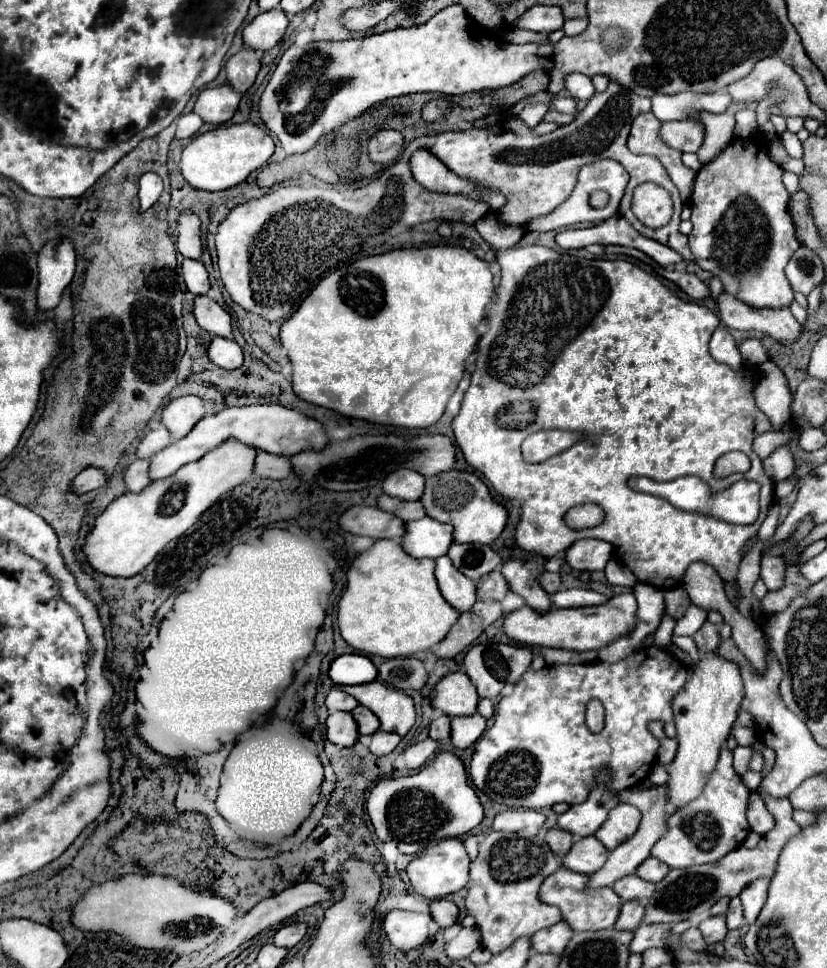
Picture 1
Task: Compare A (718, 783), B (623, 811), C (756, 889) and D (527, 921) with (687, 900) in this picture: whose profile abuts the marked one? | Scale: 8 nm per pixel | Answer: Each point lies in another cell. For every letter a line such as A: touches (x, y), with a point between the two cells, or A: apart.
A: touches (707, 863)
B: apart
C: touches (753, 881)
D: apart

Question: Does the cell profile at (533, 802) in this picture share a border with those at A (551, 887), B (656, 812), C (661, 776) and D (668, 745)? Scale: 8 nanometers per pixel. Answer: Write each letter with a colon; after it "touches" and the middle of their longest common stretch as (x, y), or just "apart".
A: apart
B: touches (627, 788)
C: touches (651, 769)
D: touches (657, 750)

